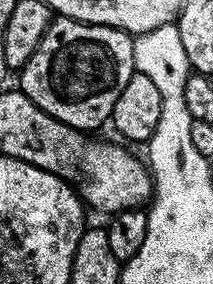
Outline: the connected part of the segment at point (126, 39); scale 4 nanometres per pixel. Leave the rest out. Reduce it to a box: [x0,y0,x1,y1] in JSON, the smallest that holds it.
[19,17,136,133]

